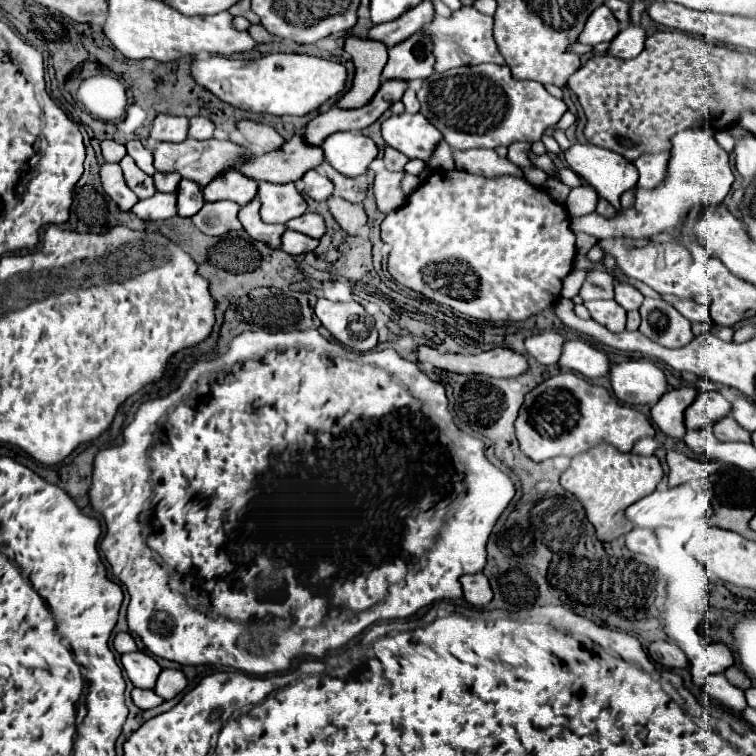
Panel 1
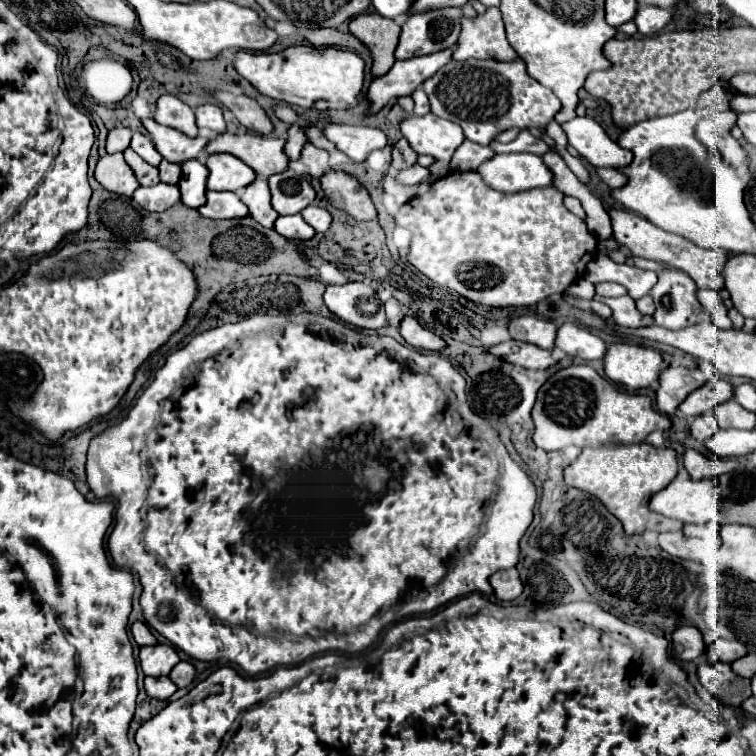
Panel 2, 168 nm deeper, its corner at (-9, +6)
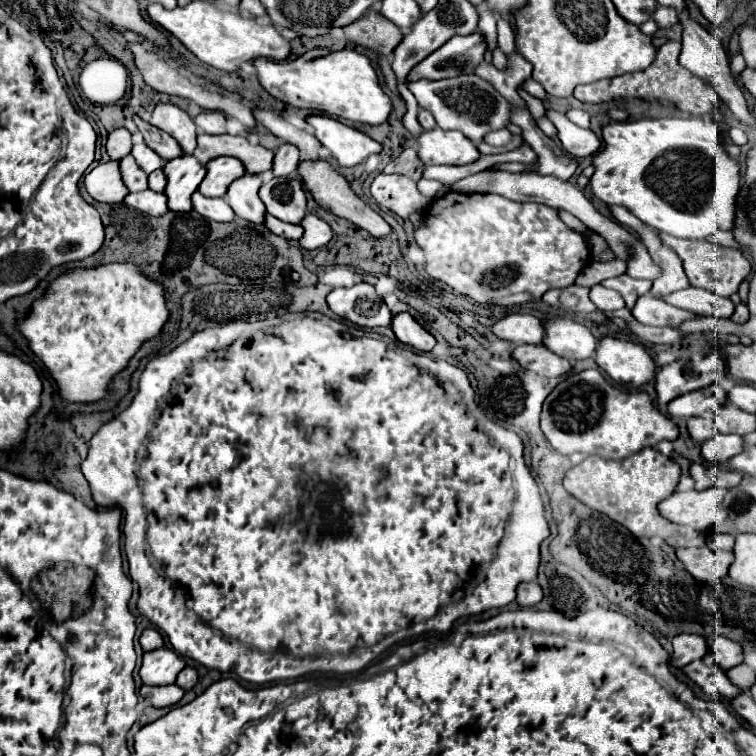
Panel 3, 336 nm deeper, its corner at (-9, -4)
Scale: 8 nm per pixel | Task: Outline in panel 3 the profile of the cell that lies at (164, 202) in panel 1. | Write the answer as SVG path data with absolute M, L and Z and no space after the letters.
M151 190L127 194L125 204L133 206L133 208L137 208L149 216L163 216L169 210L167 208L167 196L159 194L159 192L151 192Z

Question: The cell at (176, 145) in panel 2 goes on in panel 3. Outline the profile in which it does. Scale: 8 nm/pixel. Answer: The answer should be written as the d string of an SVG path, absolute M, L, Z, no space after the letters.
M133 116L133 120L135 120L139 132L143 134L145 142L149 144L149 148L153 148L163 160L171 160L171 158L177 158L183 154L183 150L179 148L179 144L171 136L167 136L165 132L159 132L159 128L151 126L149 122L141 120L139 116Z

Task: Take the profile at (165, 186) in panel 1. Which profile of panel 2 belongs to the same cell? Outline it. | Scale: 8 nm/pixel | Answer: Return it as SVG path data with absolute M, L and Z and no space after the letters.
M163 160L159 164L159 172L161 172L161 182L165 182L165 184L177 184L179 182L179 166L177 164Z

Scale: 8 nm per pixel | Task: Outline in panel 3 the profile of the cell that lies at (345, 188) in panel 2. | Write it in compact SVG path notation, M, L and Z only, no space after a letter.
M301 160L299 166L297 166L297 172L301 174L301 178L303 178L307 190L313 194L315 202L317 202L321 208L333 212L333 214L339 216L339 218L345 218L345 220L353 222L355 226L367 230L367 232L369 232L371 236L375 236L375 238L383 238L383 236L391 234L393 228L385 222L385 218L383 218L379 212L375 212L371 206L367 206L367 204L351 190L349 182L347 182L339 172L335 172L335 170L331 168L329 162L325 162L325 160L315 160L315 162Z

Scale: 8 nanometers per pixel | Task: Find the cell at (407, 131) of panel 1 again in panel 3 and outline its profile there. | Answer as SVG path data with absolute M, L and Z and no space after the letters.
M429 130L419 136L419 158L423 160L425 166L433 164L471 164L475 162L481 154L477 146L467 140L459 130Z

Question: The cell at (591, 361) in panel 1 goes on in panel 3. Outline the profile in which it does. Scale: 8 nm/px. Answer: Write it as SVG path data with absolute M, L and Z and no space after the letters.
M571 318L545 320L543 328L543 344L561 358L583 360L589 358L597 348L597 340L589 332L589 328Z

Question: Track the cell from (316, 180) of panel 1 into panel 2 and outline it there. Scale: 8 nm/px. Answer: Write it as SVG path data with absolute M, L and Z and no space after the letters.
M307 144L305 150L301 152L301 162L307 166L309 176L311 178L321 178L323 174L327 174L327 170L333 170L329 164L329 154L325 150L315 148L313 144Z

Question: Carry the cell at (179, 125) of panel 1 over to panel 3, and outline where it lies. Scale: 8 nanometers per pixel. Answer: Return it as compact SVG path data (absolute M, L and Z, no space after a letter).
M157 104L149 124L171 134L185 154L193 154L193 150L197 146L197 142L195 142L197 132L195 132L195 122L189 118L189 114L185 110L173 106L173 104Z

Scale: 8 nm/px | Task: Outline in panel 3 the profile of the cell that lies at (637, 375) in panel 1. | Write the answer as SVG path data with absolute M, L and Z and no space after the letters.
M605 336L597 342L595 362L603 368L617 384L639 388L651 382L655 376L655 364L641 344Z

